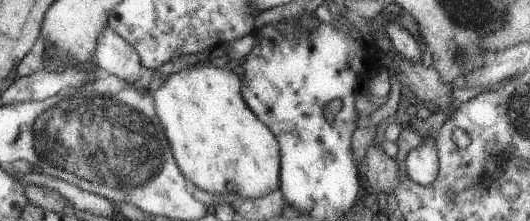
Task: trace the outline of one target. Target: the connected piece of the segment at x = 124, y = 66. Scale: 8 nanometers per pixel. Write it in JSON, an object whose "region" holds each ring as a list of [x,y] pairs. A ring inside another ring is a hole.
{"region":[[[108,26],[97,36],[93,56],[103,75],[113,74],[128,84],[143,72],[138,53]]]}

